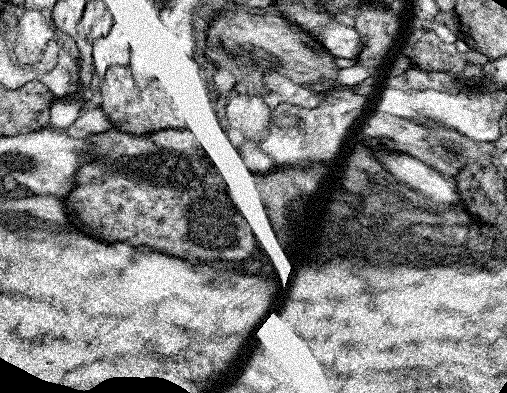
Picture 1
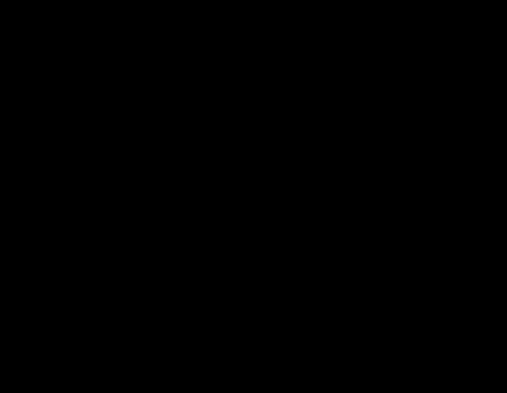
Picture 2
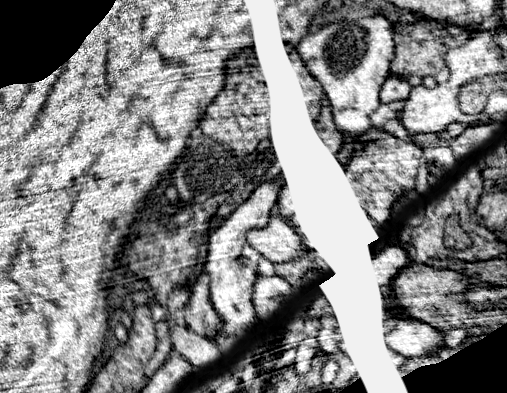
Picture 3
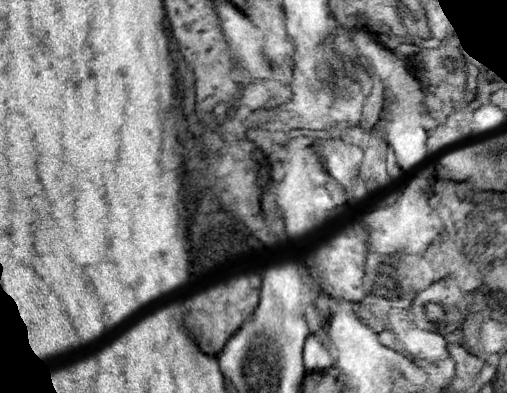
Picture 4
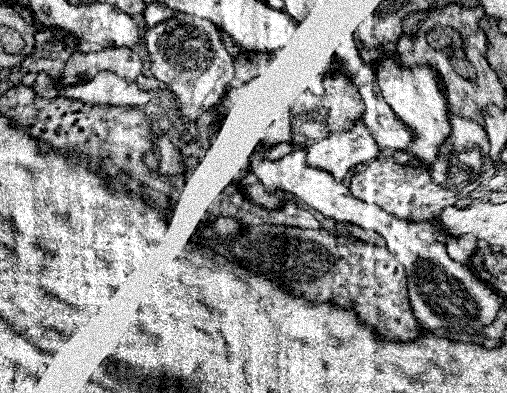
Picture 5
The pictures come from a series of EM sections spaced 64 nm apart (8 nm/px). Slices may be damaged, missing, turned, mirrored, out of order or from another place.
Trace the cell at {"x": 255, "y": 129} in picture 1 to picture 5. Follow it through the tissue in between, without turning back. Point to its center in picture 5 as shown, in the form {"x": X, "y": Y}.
{"x": 332, "y": 158}

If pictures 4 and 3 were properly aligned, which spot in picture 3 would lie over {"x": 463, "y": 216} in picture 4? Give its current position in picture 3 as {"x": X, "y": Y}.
{"x": 443, "y": 245}

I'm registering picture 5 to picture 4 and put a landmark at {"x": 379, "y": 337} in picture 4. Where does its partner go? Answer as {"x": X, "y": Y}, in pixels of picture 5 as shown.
{"x": 489, "y": 204}

